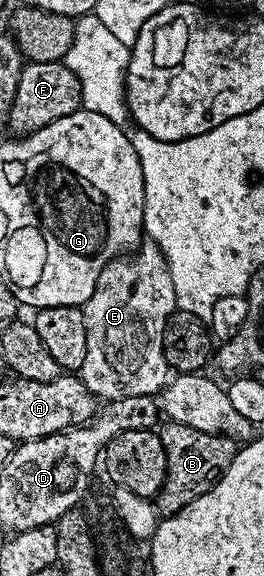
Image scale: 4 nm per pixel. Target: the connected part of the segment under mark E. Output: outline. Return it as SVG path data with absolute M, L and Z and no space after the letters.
M143 243L130 255L120 255L99 273L93 295L81 307L87 328L85 363L81 370L83 386L99 399L117 397L149 397L158 394L169 380L169 366L163 350L167 321L175 312L173 275L165 263L165 255L153 243Z

